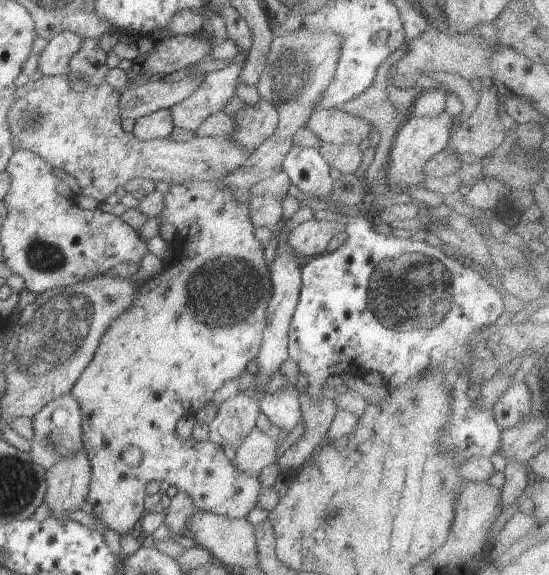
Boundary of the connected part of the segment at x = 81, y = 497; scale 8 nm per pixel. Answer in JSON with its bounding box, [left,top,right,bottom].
[43,449,91,519]

